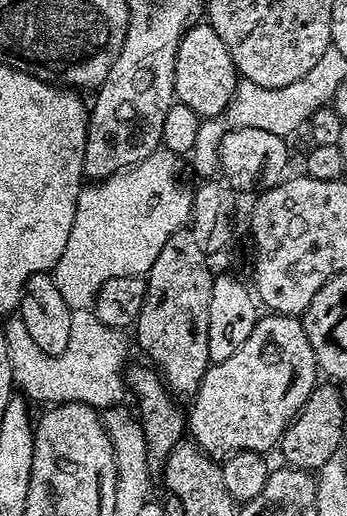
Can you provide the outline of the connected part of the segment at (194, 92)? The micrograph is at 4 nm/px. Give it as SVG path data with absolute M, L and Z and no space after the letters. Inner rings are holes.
M198 22L181 38L175 57L173 94L176 102L195 109L202 120L215 119L229 108L238 82L237 66L231 61L231 53L227 53L227 45L219 41L219 33L215 33L208 22Z

